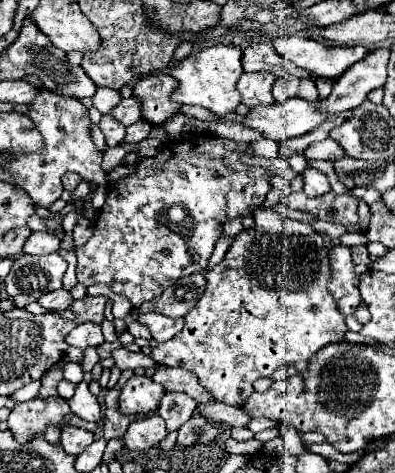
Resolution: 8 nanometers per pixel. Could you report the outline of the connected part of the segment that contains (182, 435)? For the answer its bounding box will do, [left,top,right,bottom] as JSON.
[177,415,221,447]

